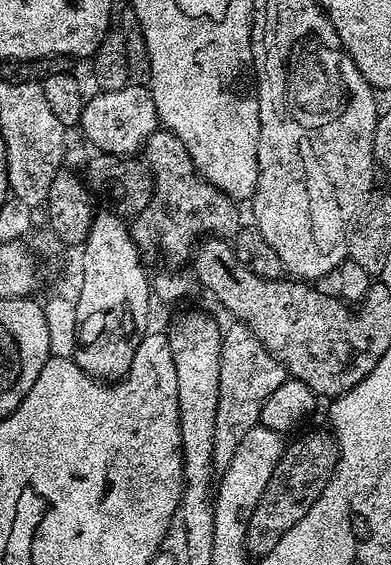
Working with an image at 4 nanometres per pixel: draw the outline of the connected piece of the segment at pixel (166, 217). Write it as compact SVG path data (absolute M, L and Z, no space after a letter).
M157 130L150 134L142 149L142 159L152 172L152 201L130 224L132 240L141 253L161 252L172 263L169 265L184 266L191 261L192 253L196 251L202 238L234 238L240 233L242 221L240 212L236 209L239 208L237 201L231 200L226 193L217 190L205 176L200 175L190 158L190 150L182 146L182 142L171 130Z

